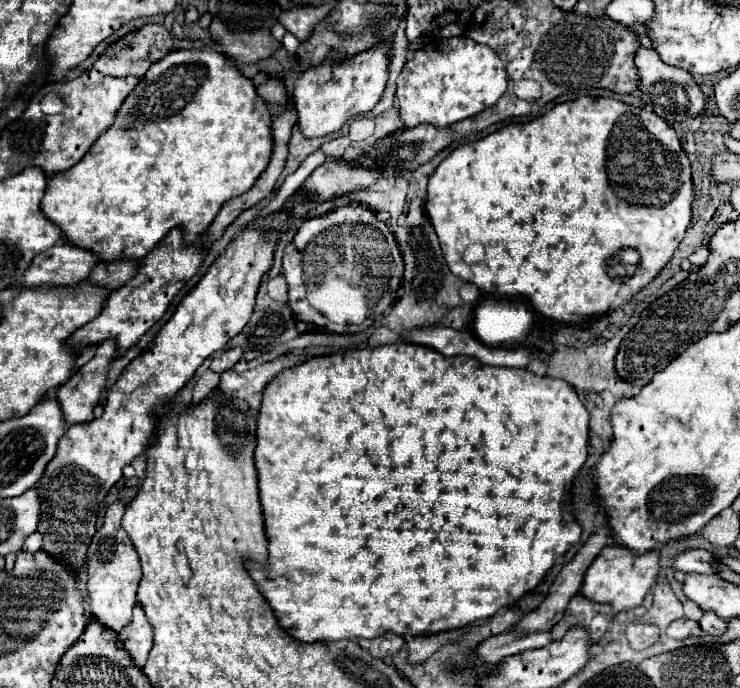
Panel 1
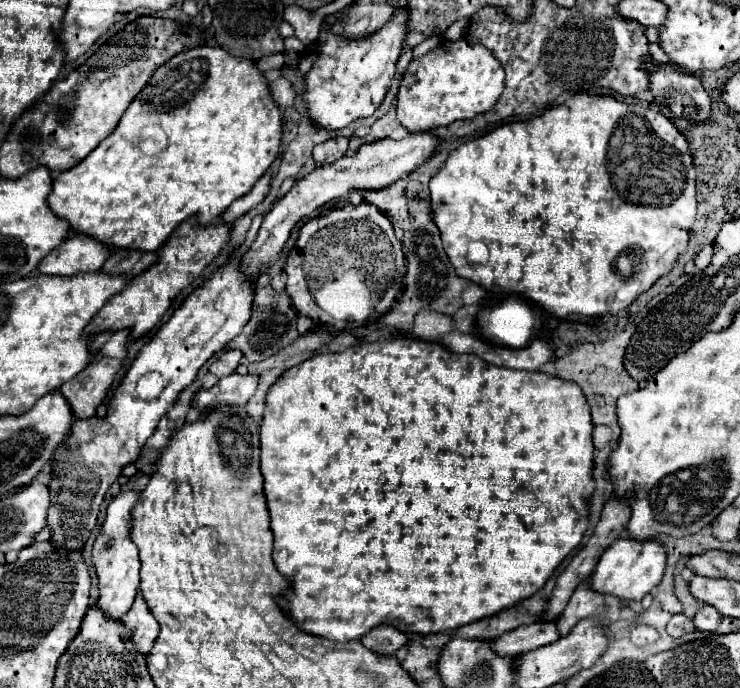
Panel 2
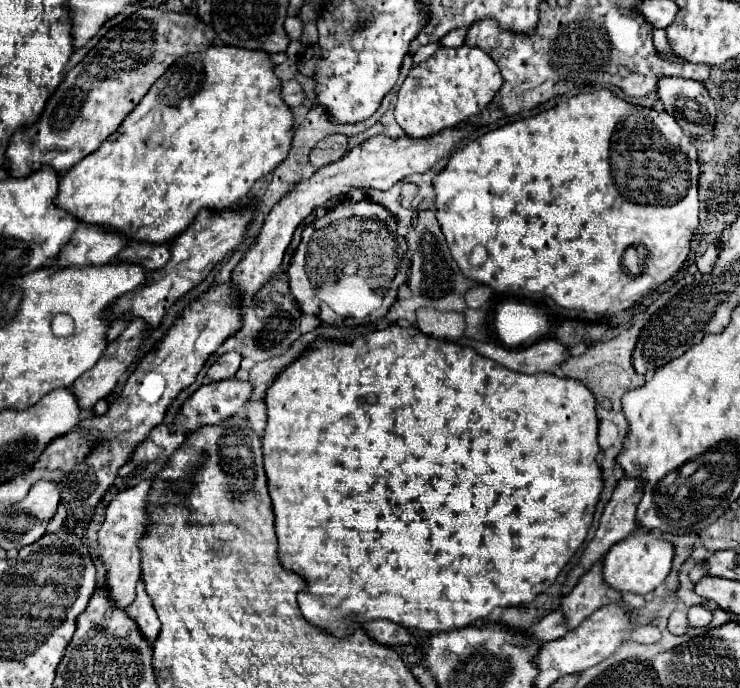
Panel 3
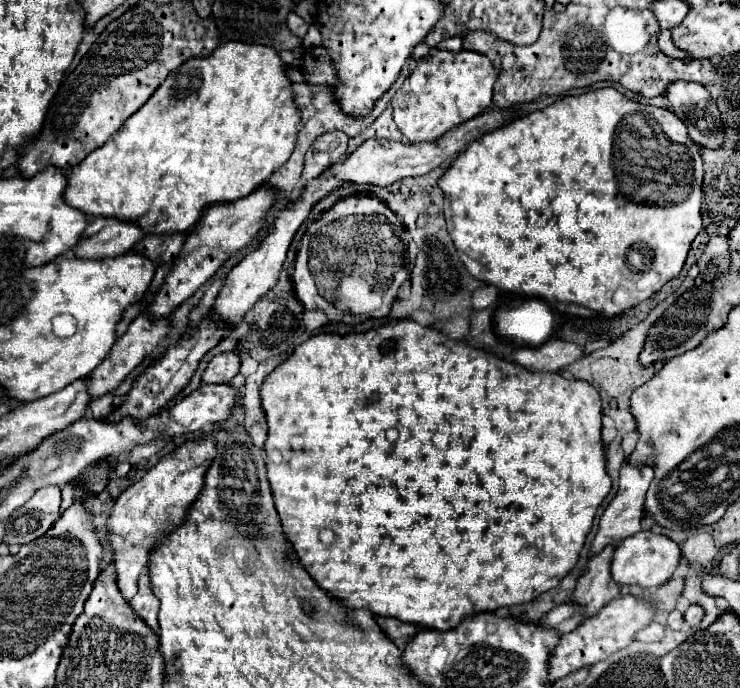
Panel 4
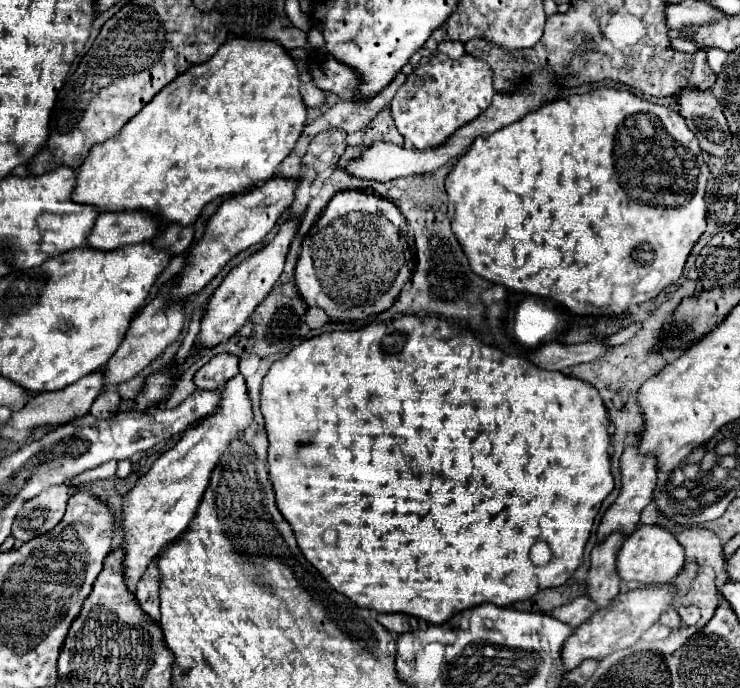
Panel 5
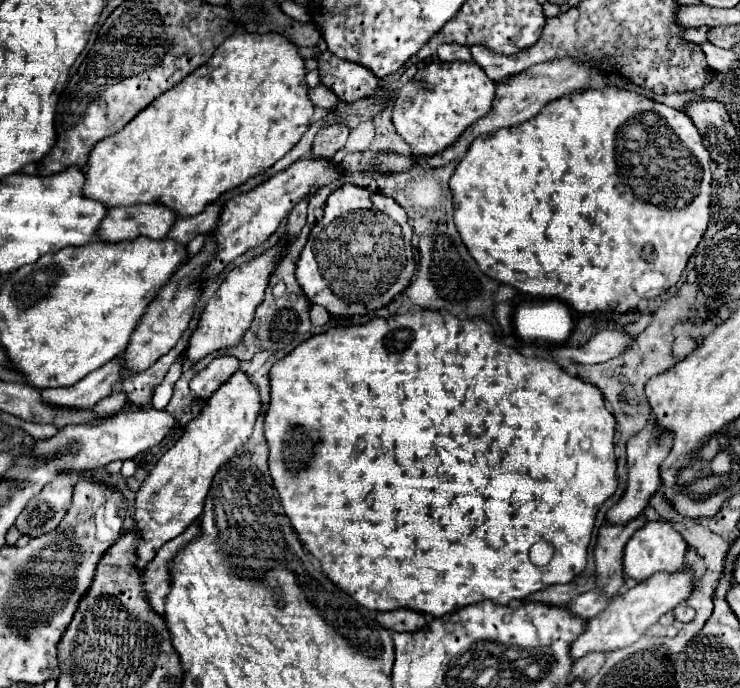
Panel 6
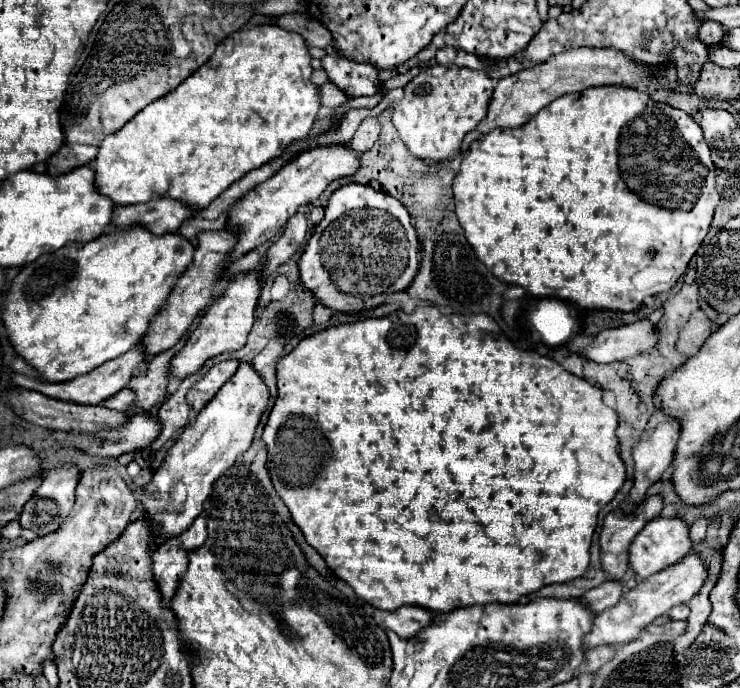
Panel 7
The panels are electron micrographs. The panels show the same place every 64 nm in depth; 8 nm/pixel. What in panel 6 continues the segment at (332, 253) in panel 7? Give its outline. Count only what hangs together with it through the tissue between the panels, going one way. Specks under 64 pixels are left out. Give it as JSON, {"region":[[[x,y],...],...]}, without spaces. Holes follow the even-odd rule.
{"region":[[[344,184],[328,196],[324,216],[312,228],[308,242],[300,252],[296,280],[302,286],[304,280],[318,280],[320,272],[332,294],[346,302],[348,308],[362,306],[364,310],[376,310],[390,304],[410,284],[414,270],[416,258],[412,246],[412,228],[404,208],[380,192]],[[310,254],[314,256],[312,260]],[[302,264],[312,266],[304,268]]]}

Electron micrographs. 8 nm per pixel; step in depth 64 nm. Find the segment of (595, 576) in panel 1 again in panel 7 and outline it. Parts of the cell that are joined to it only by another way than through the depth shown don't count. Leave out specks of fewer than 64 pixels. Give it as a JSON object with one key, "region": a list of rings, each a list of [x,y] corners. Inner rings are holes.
{"region":[[[654,518],[650,520],[642,532],[632,540],[628,550],[628,562],[636,578],[648,578],[668,566],[674,566],[684,556],[688,556],[692,548],[692,540],[688,536],[688,526],[680,518]]]}

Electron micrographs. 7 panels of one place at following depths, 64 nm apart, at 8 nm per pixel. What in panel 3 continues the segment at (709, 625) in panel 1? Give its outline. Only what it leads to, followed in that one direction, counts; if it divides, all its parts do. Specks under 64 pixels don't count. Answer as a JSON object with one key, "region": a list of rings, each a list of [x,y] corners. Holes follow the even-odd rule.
{"region":[[[694,606],[688,610],[688,618],[690,618],[690,626],[706,626],[712,620],[712,612],[706,606]]]}

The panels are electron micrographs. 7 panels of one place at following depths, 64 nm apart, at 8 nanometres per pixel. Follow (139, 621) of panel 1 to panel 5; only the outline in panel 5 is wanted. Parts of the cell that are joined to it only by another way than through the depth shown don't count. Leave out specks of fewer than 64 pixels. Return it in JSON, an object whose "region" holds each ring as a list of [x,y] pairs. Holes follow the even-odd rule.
{"region":[[[152,562],[152,566],[144,572],[144,576],[138,582],[136,588],[136,600],[138,606],[154,620],[160,620],[160,598],[158,598],[158,572],[156,572],[156,562]]]}

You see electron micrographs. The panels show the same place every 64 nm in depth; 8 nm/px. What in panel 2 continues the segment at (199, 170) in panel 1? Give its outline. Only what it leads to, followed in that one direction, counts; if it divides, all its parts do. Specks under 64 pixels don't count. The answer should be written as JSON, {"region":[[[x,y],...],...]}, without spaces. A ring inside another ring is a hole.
{"region":[[[198,46],[190,50],[182,50],[180,54],[172,56],[168,62],[156,68],[156,72],[150,76],[148,84],[136,94],[128,110],[122,114],[118,126],[112,130],[106,140],[102,140],[80,164],[70,168],[68,172],[60,172],[52,180],[52,192],[48,194],[48,208],[56,212],[58,218],[66,220],[70,224],[70,230],[76,234],[86,234],[98,240],[100,244],[108,248],[124,248],[124,250],[138,250],[138,252],[156,252],[168,236],[174,232],[174,228],[196,216],[200,226],[208,226],[218,220],[218,216],[238,198],[242,198],[246,192],[252,190],[252,186],[258,182],[258,178],[274,164],[274,160],[280,156],[282,150],[282,128],[284,128],[284,116],[276,108],[276,102],[270,98],[268,84],[256,70],[254,60],[236,60],[236,56],[228,56],[222,48],[210,48],[210,46]]]}

